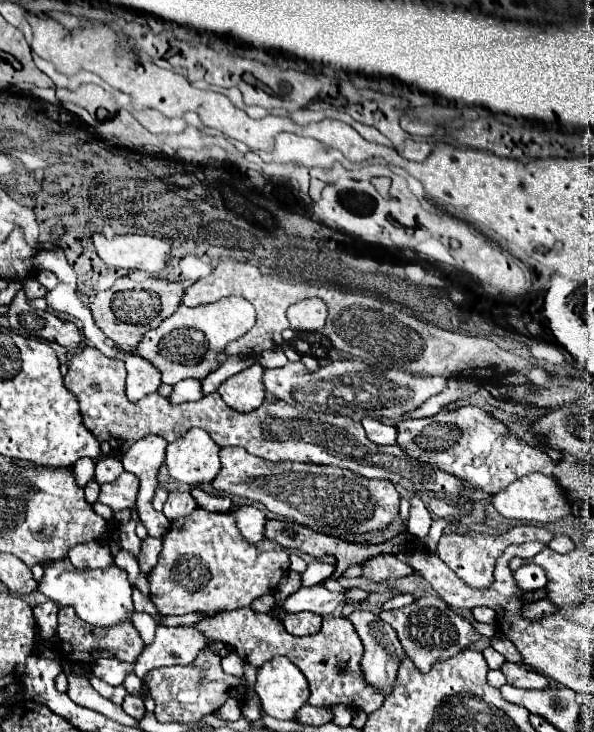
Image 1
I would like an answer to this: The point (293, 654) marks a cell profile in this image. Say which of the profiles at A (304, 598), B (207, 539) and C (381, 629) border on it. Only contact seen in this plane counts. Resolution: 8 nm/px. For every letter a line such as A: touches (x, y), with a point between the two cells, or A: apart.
A: touches (274, 618)
B: touches (225, 610)
C: touches (361, 658)

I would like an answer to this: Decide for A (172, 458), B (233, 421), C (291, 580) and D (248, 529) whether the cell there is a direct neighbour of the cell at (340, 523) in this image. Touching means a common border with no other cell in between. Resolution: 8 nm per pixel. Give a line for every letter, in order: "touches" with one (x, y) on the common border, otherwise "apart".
A: touches (219, 465)
B: touches (309, 462)
C: apart
D: touches (254, 504)

